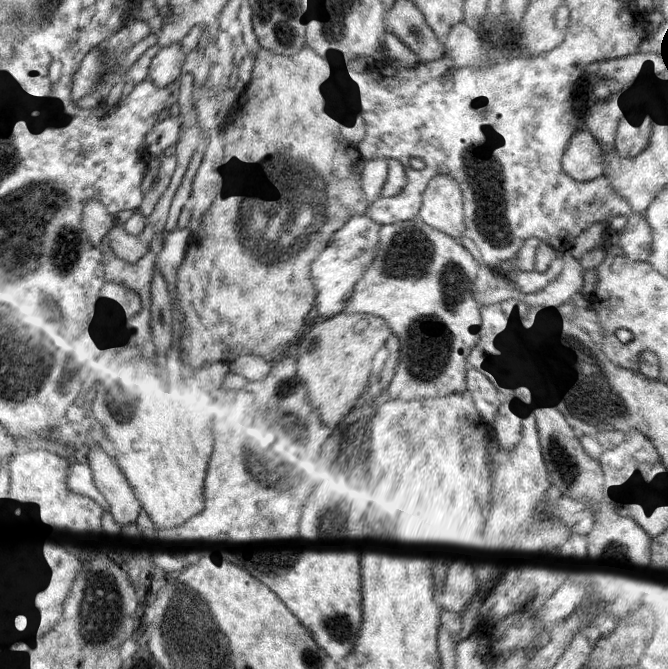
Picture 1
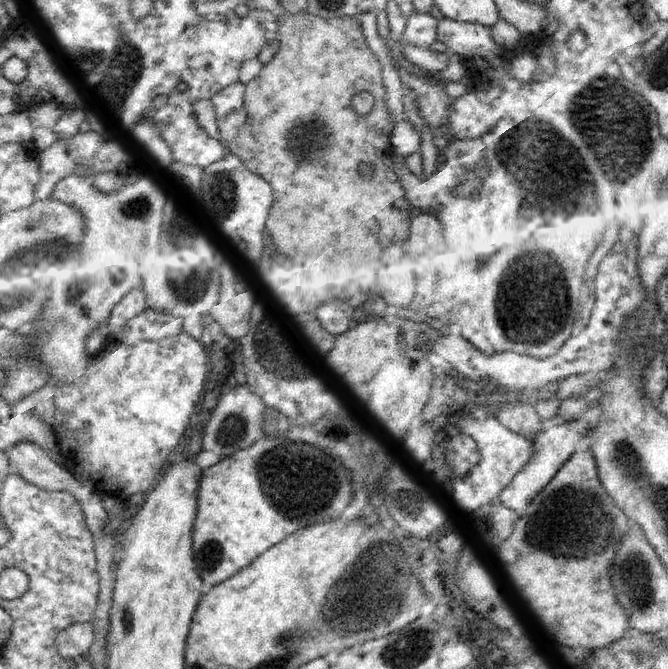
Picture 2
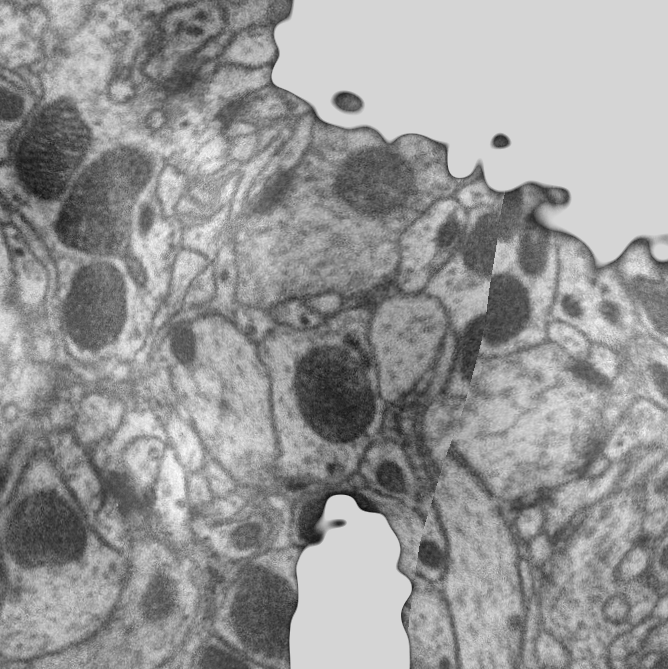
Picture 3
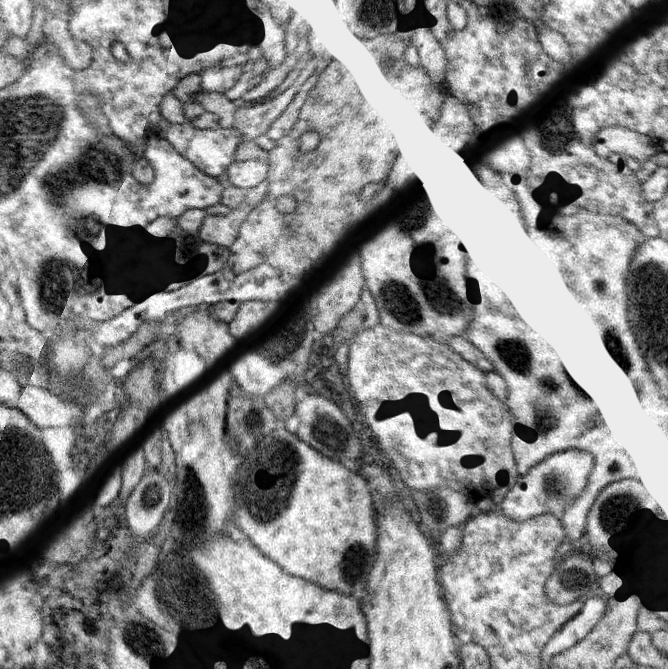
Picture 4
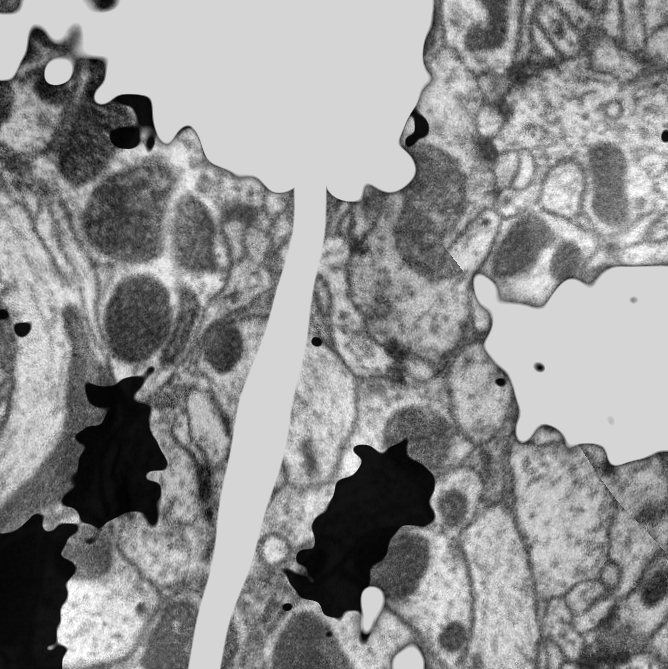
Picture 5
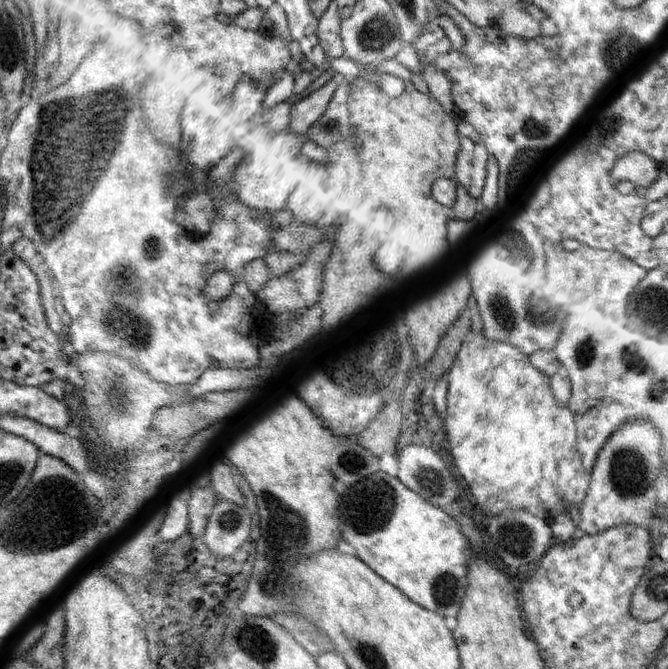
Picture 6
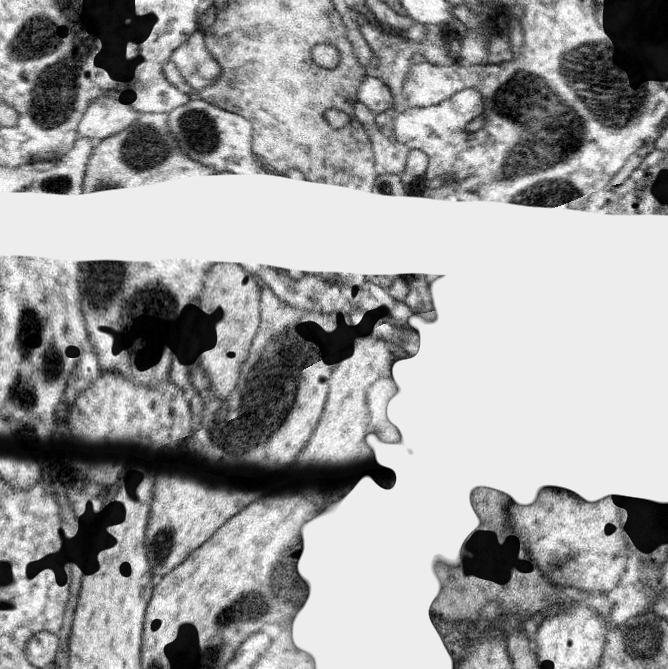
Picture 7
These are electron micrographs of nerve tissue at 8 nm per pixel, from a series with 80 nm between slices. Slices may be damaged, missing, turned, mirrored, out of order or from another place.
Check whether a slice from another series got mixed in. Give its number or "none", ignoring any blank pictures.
none

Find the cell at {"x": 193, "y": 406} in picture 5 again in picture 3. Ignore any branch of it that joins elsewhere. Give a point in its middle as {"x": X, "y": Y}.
{"x": 185, "y": 439}

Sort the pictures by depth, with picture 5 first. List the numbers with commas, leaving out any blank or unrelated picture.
5, 1, 3, 2, 7, 4, 6

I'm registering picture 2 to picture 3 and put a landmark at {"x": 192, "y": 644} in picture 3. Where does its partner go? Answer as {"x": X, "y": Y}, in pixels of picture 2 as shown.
{"x": 455, "y": 610}

